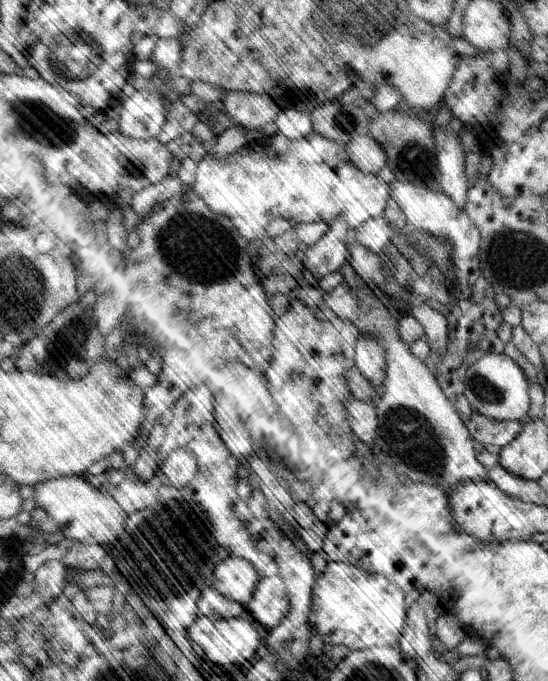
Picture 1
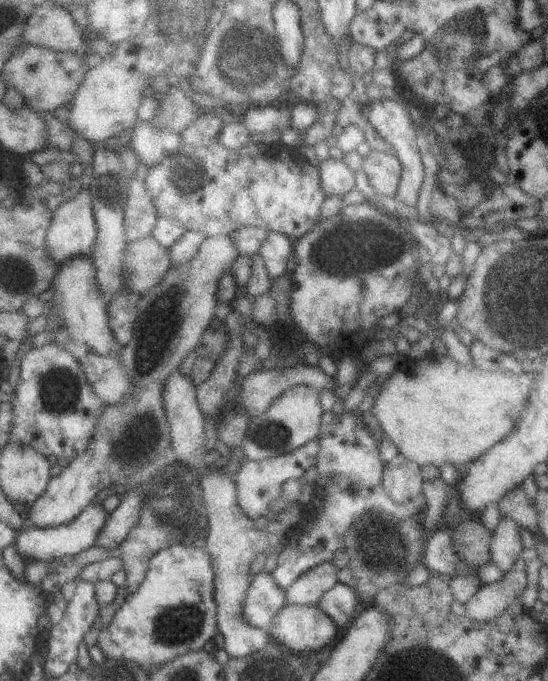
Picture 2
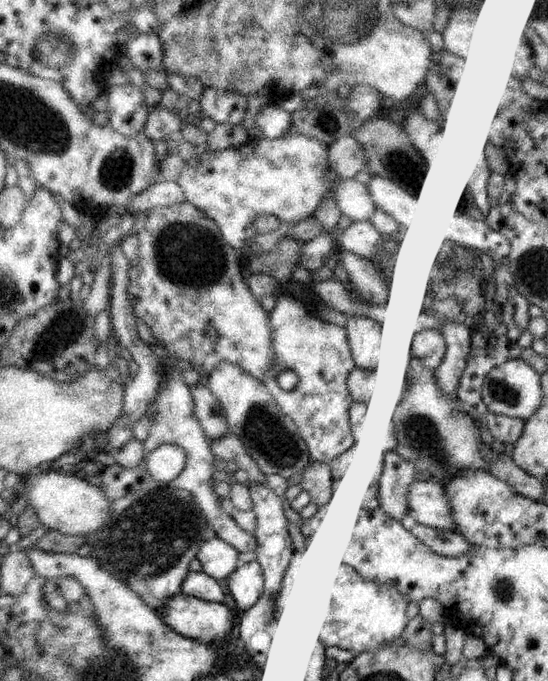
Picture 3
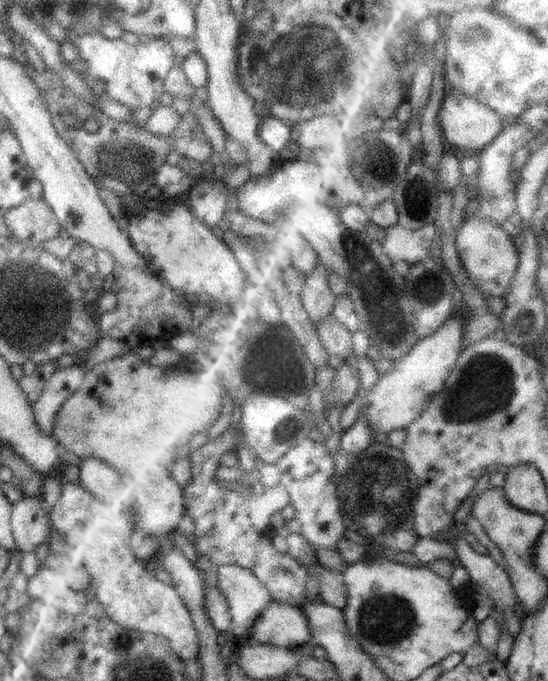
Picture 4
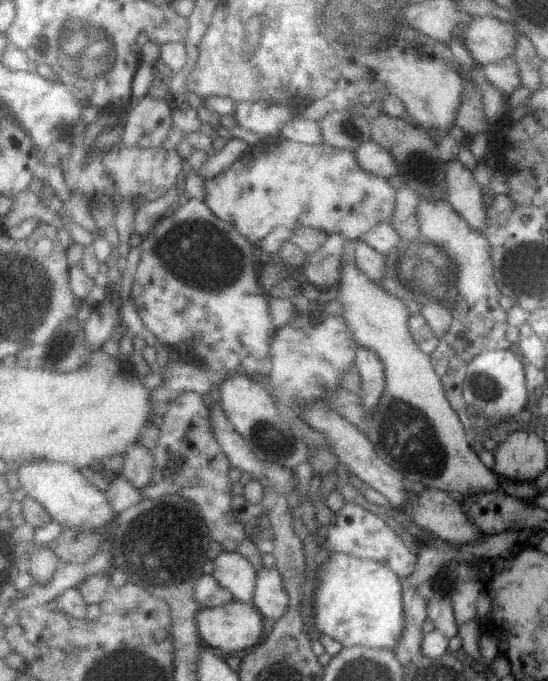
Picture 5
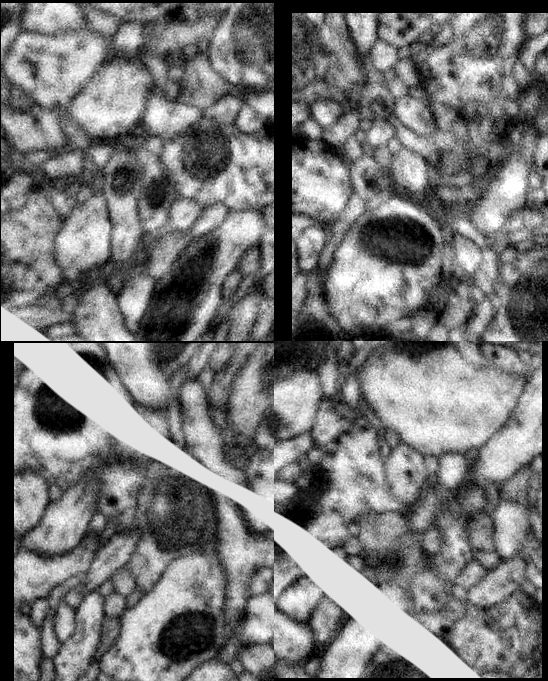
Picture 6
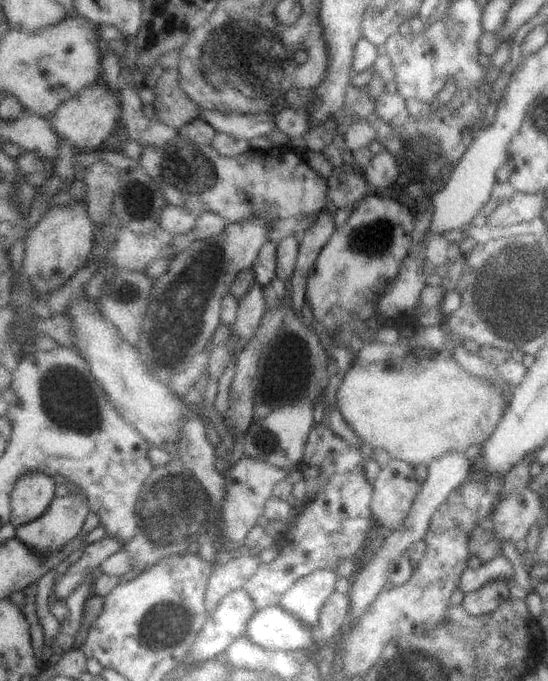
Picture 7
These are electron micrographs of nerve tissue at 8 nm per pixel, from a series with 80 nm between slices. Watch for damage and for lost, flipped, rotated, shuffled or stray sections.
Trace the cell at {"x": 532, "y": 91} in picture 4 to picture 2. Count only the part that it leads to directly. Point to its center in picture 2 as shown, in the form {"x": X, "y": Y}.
{"x": 47, "y": 79}

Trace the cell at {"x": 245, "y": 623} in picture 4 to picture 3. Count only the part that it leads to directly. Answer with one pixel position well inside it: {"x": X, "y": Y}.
{"x": 219, "y": 560}

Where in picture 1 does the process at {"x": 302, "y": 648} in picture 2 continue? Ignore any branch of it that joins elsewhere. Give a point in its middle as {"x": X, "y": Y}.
{"x": 219, "y": 642}

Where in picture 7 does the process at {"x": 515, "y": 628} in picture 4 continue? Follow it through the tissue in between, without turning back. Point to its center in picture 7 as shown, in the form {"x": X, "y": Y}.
{"x": 95, "y": 553}

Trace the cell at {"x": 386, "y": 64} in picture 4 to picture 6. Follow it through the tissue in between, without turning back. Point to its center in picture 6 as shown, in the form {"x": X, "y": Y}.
{"x": 201, "y": 87}

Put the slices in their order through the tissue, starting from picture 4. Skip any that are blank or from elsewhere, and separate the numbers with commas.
4, 7, 6, 2, 5, 1, 3

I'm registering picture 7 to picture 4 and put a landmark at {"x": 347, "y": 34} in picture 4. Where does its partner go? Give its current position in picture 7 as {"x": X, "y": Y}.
{"x": 194, "y": 31}

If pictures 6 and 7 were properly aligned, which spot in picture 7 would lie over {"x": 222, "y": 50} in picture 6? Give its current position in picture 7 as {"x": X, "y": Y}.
{"x": 196, "y": 76}

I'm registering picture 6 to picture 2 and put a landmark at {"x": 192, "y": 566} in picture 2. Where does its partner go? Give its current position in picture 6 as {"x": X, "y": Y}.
{"x": 202, "y": 574}

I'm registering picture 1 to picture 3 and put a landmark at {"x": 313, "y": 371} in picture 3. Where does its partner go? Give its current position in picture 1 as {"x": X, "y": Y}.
{"x": 319, "y": 370}

